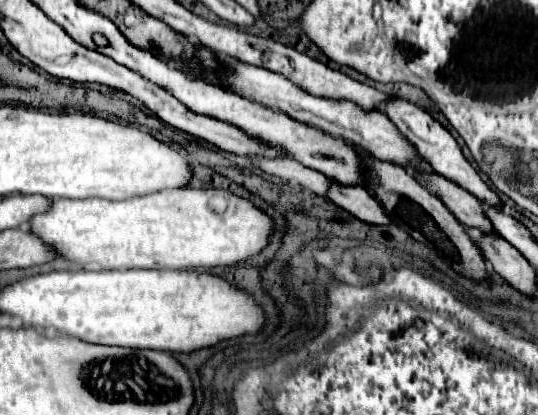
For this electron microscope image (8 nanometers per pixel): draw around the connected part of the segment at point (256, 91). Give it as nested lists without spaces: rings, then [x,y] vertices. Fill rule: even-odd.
[[[217,54],[217,56],[223,60],[223,64],[227,64],[231,68],[229,74],[221,74],[223,86],[231,84],[231,92],[247,96],[249,100],[259,102],[271,110],[279,110],[279,112],[295,118],[297,122],[313,124],[315,128],[319,128],[331,136],[343,138],[343,140],[371,152],[373,156],[377,156],[381,160],[401,164],[409,172],[411,172],[409,164],[419,160],[415,148],[411,148],[411,144],[407,144],[407,140],[403,140],[403,136],[399,136],[399,132],[395,132],[395,126],[385,116],[381,116],[381,112],[365,110],[351,100],[335,100],[335,98],[315,96],[315,94],[307,92],[305,88],[301,88],[299,84],[295,84],[293,80],[289,80],[287,76],[279,76],[277,72],[243,64],[243,62],[239,62],[231,56],[225,56],[225,54]]]

